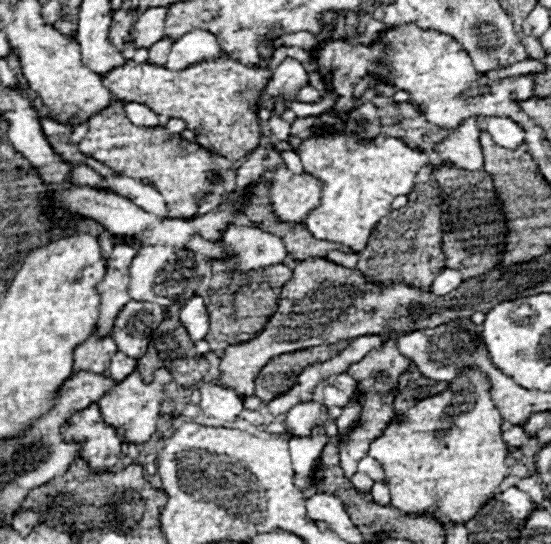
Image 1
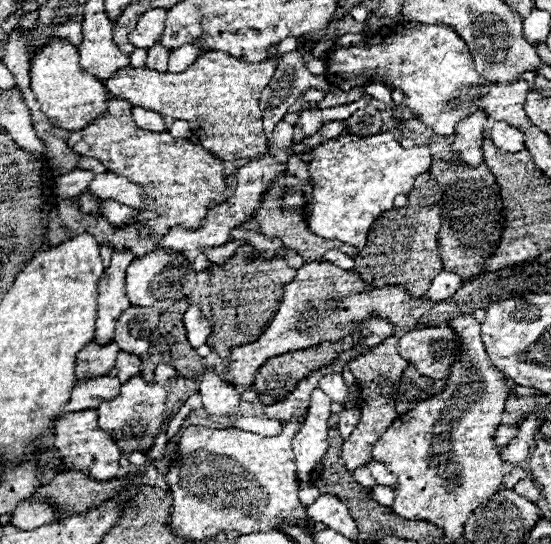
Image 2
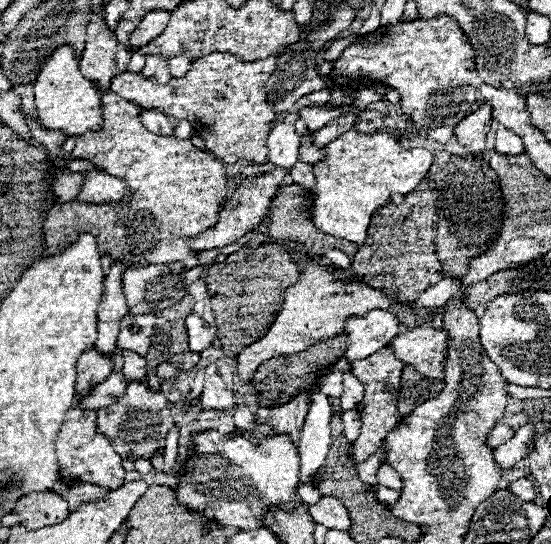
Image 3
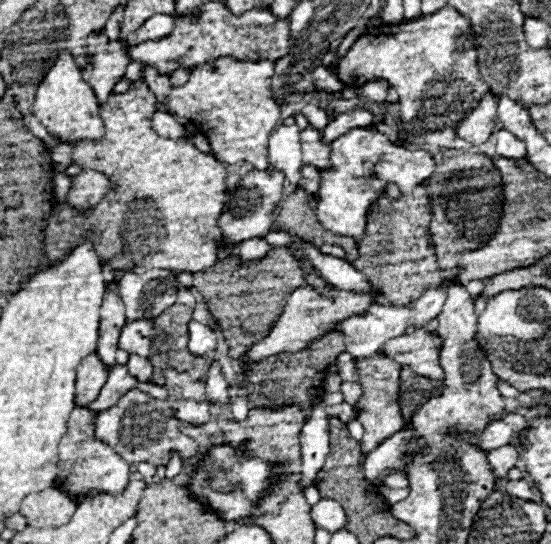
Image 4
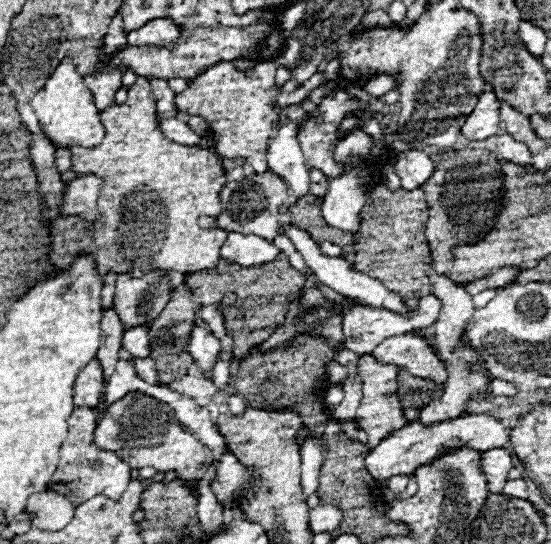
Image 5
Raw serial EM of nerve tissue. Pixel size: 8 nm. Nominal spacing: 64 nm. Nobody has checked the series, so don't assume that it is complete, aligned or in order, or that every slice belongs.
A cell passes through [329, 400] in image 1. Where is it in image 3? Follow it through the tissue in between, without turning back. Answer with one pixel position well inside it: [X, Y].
[332, 384]

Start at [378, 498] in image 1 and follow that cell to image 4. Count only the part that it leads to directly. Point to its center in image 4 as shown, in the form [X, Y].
[391, 496]

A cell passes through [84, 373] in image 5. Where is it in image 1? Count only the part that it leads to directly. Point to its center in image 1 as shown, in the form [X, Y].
[94, 356]

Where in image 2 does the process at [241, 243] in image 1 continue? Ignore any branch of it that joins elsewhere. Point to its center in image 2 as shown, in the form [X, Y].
[267, 248]

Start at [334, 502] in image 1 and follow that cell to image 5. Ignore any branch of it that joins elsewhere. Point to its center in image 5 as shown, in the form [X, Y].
[324, 518]

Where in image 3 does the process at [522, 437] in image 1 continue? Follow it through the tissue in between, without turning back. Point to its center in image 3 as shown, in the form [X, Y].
[501, 433]

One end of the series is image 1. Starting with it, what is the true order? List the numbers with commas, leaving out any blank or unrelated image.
1, 2, 3, 4, 5

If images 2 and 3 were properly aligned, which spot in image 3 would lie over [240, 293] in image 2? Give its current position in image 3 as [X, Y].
[240, 293]

